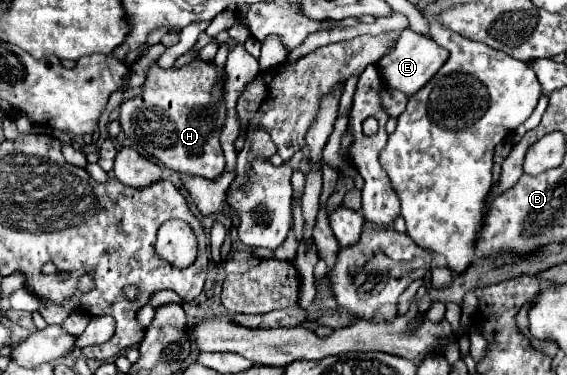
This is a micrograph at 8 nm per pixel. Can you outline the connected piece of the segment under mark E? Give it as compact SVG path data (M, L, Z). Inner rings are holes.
M405 29L399 39L399 45L395 45L393 51L389 51L383 59L377 61L377 69L379 69L381 79L389 87L399 89L409 97L409 95L415 95L439 71L439 67L445 61L447 61L447 51L443 47L439 47L433 39L417 35L411 29Z

